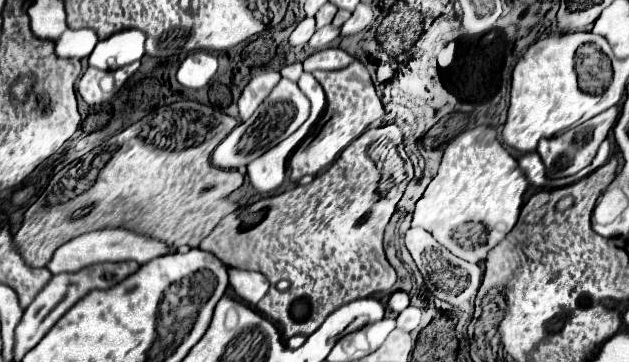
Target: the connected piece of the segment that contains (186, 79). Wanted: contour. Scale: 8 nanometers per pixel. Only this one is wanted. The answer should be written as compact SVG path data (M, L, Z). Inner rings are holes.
M199 50L199 52L189 54L181 62L181 66L177 70L177 80L185 88L199 90L209 84L209 80L213 78L215 72L217 72L217 56L213 56L211 52Z

